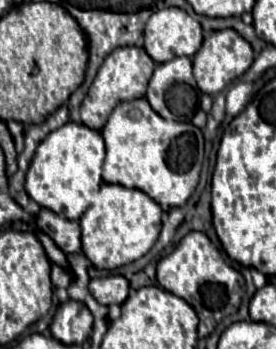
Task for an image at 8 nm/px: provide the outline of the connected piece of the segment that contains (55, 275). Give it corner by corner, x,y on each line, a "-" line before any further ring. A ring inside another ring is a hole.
51,266
51,282
55,288
67,288
69,286
69,274
61,266

